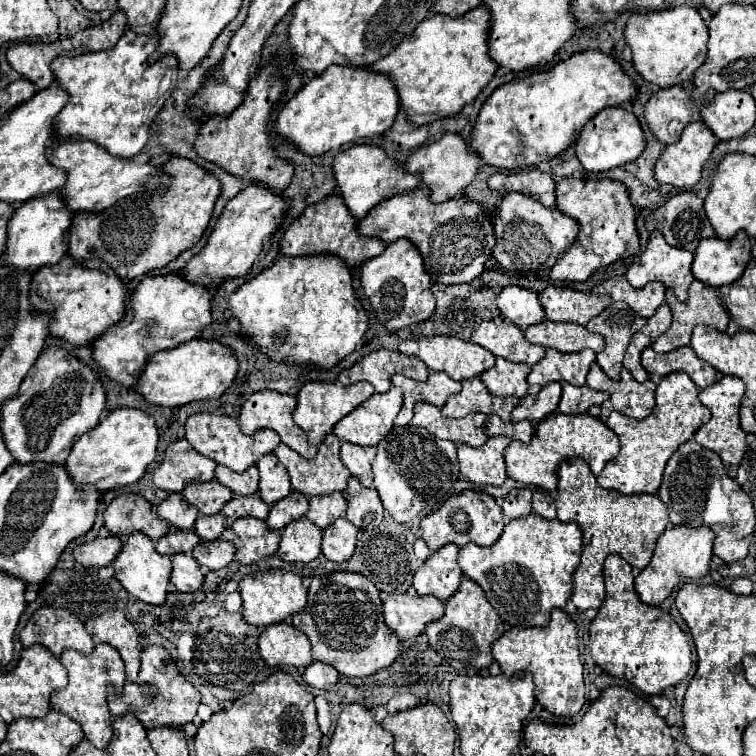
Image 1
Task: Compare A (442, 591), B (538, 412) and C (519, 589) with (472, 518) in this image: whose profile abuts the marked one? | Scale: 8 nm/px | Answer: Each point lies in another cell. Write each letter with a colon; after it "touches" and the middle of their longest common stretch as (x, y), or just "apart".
A: touches (446, 544)
B: apart
C: touches (489, 545)

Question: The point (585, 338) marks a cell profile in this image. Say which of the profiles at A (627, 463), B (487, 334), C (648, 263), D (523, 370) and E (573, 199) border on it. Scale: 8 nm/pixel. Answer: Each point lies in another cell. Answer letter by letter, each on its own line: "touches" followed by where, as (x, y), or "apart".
A: apart
B: touches (532, 343)
C: apart
D: apart
E: apart

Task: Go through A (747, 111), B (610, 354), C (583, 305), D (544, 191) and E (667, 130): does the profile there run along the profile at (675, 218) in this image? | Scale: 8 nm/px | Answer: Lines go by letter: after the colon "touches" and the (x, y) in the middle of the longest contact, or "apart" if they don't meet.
A: apart
B: apart
C: apart
D: apart
E: apart

